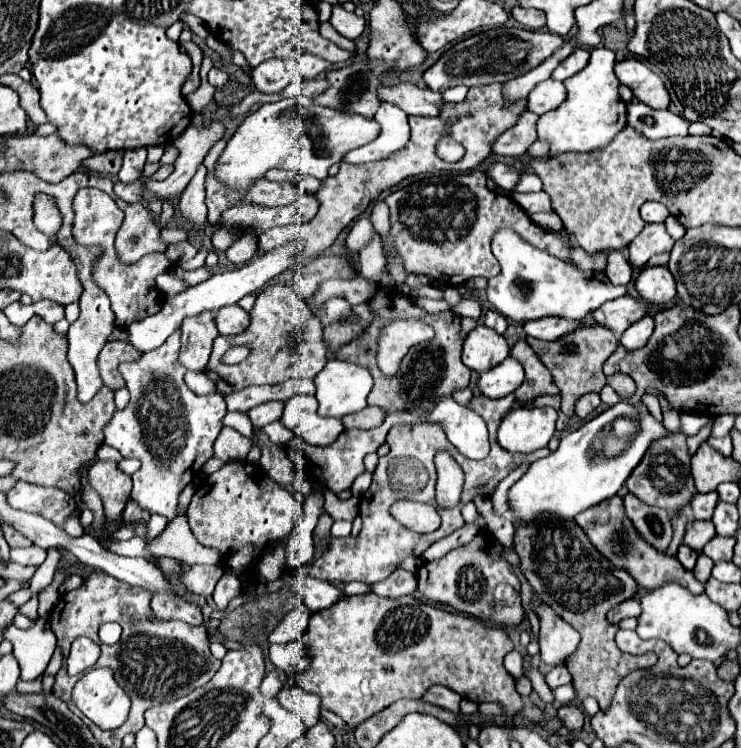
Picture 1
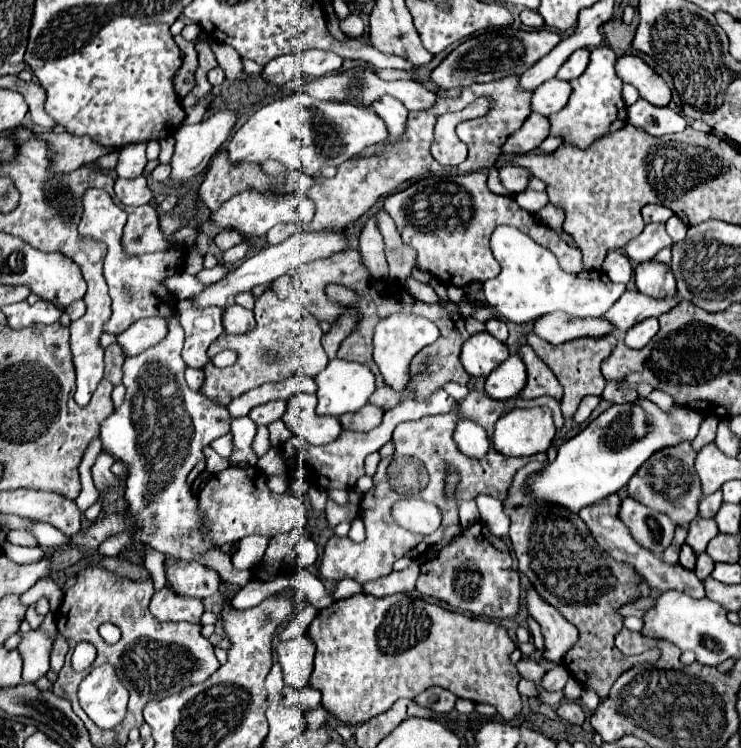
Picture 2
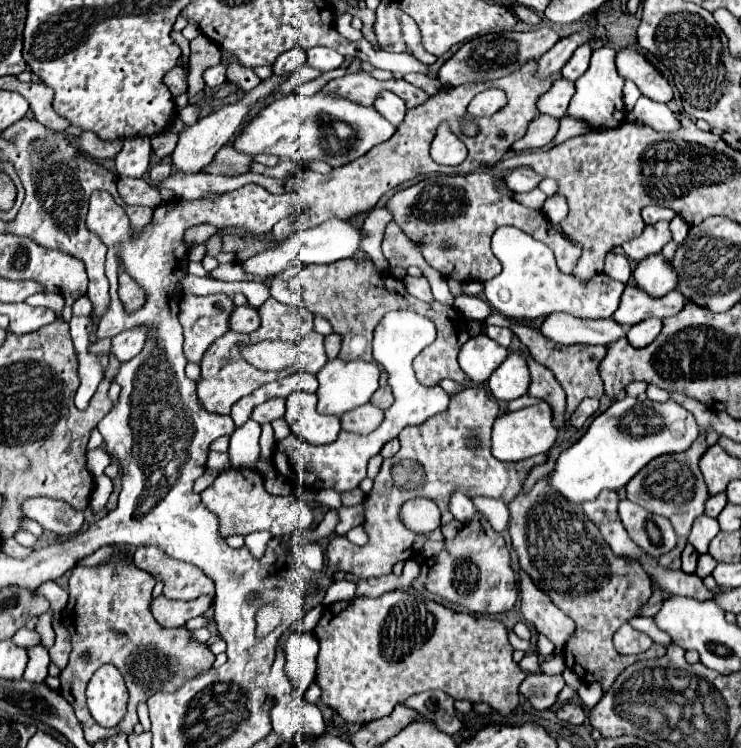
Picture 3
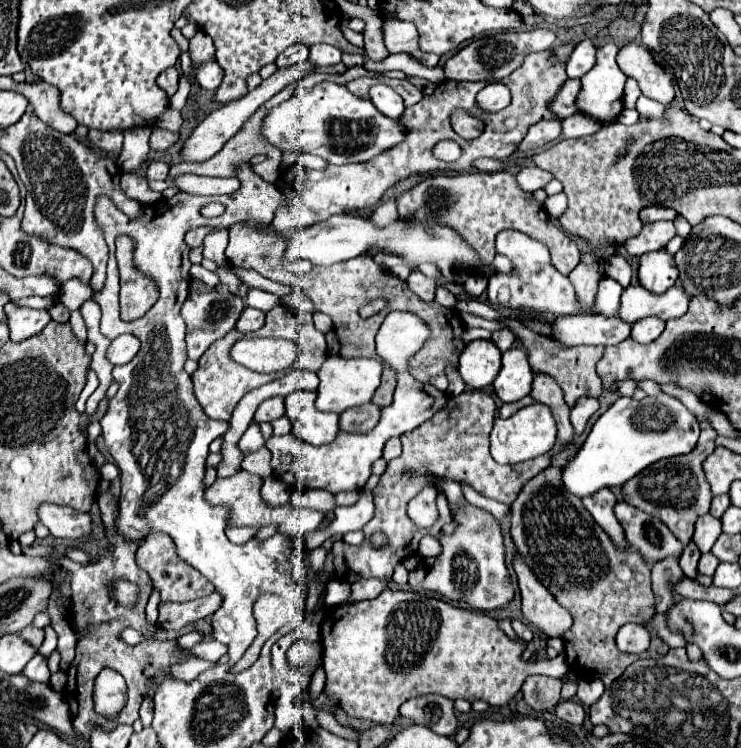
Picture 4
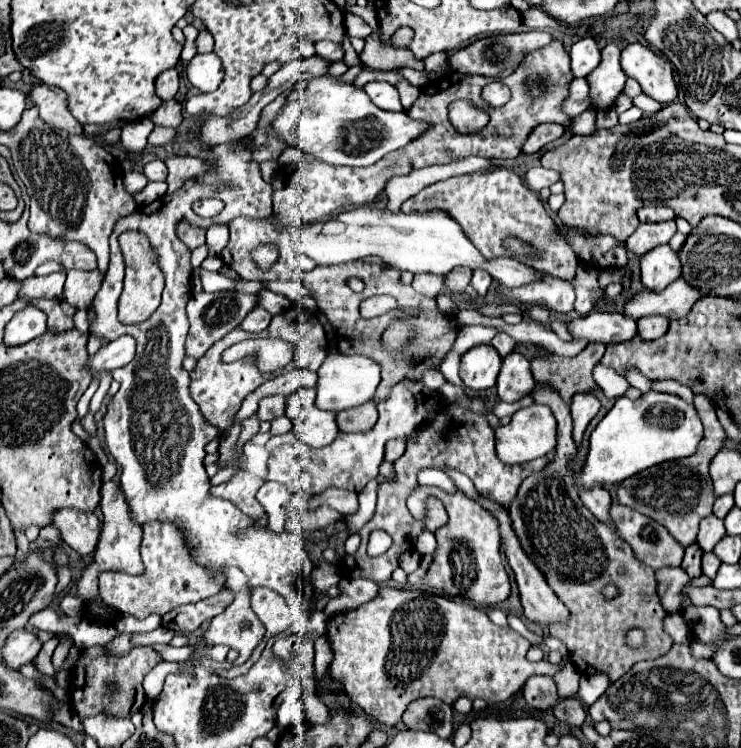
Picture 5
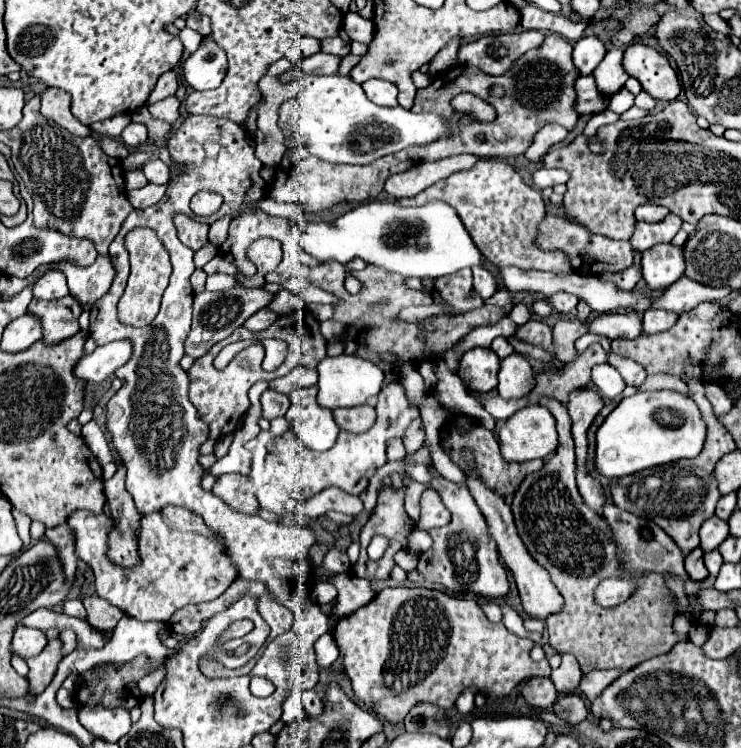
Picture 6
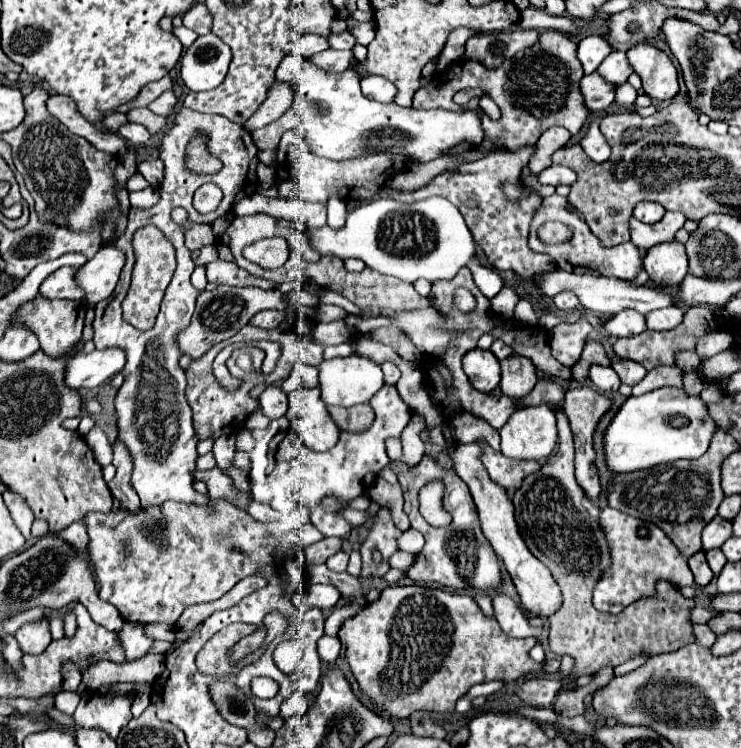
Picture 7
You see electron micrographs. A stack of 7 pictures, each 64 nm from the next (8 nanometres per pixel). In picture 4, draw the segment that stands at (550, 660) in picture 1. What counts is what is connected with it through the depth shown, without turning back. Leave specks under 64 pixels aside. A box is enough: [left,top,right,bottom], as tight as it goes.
[514,556,572,638]

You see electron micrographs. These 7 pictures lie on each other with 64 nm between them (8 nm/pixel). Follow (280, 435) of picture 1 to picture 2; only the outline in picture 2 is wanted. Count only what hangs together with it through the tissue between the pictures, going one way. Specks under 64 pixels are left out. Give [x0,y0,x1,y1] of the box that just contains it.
[268,420,292,448]

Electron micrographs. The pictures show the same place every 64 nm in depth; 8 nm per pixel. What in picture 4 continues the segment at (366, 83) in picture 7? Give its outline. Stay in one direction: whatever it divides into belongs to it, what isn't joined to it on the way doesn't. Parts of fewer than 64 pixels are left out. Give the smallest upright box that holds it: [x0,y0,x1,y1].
[370,84,404,120]

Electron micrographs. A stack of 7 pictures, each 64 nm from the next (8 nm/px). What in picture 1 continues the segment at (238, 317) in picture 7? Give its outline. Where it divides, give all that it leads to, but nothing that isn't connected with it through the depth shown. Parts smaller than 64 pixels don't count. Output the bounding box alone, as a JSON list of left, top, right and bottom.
[180,312,218,372]

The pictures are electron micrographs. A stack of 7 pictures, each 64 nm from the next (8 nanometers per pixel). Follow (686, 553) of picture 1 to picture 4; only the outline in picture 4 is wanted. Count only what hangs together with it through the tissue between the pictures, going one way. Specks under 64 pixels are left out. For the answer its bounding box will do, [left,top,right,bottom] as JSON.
[680,542,700,578]

